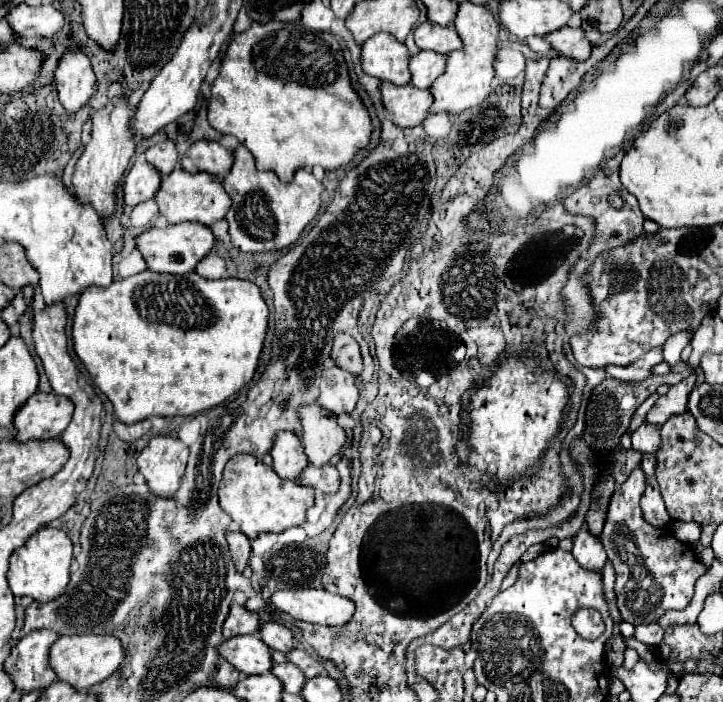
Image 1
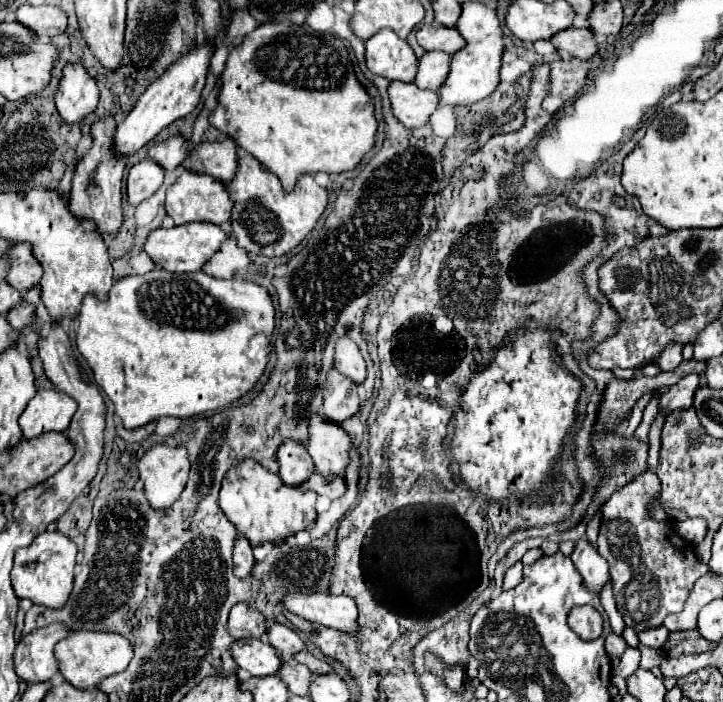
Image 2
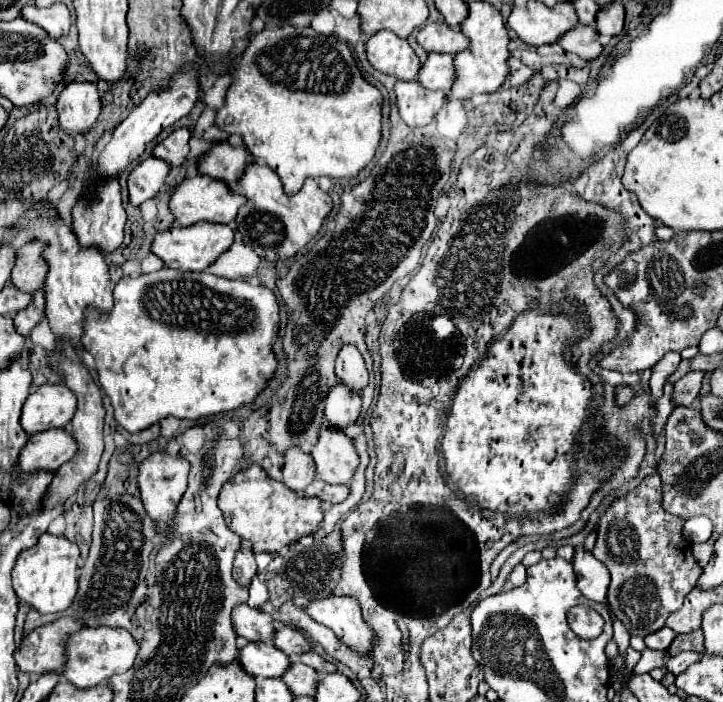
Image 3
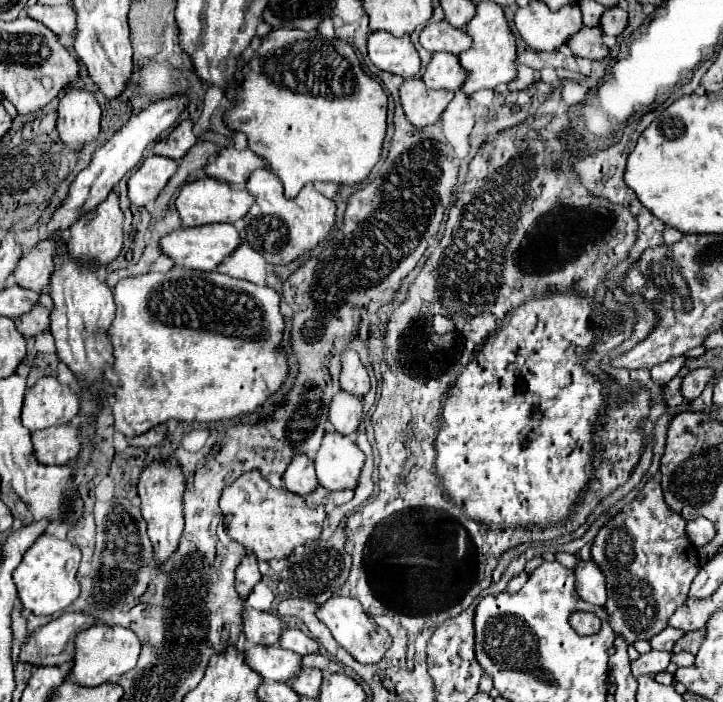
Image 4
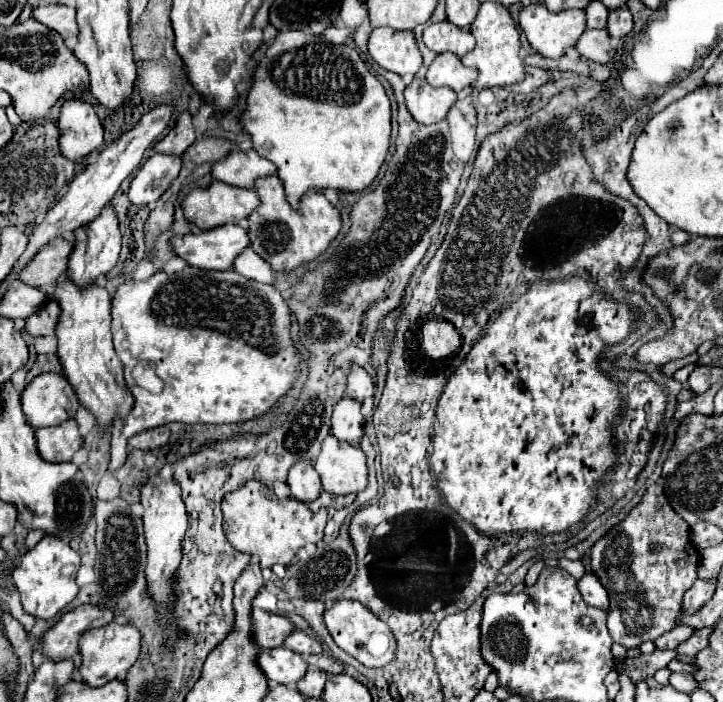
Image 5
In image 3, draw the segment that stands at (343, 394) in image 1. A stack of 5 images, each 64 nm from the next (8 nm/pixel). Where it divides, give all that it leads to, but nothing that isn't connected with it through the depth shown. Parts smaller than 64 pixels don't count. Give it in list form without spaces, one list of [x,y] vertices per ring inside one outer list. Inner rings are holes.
[[[344,384],[330,386],[328,396],[326,396],[324,414],[332,426],[344,430],[348,424],[354,424],[360,416],[360,408],[362,408],[362,400],[358,392],[346,388]]]

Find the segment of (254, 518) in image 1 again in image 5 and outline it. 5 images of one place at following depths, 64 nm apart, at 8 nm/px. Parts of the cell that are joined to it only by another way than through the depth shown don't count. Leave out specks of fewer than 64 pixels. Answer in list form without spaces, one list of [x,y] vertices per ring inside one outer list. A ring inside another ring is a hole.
[[[248,480],[238,490],[228,492],[222,500],[224,512],[224,534],[228,542],[240,550],[258,558],[262,568],[274,564],[290,564],[298,548],[308,542],[320,542],[324,538],[326,508],[310,512],[308,506],[296,498],[278,498],[266,484],[258,480]]]

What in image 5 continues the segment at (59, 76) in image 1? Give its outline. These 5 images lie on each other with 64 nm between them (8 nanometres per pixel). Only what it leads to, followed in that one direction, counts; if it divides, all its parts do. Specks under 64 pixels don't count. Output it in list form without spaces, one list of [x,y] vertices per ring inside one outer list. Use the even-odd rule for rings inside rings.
[[[70,98],[62,104],[58,130],[60,150],[70,160],[82,160],[104,142],[104,130],[96,108],[78,98]]]

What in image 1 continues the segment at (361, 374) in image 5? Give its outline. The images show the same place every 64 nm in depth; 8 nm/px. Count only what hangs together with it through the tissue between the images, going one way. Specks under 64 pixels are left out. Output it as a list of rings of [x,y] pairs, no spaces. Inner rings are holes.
[[[336,334],[334,336],[334,346],[332,346],[332,360],[336,366],[342,370],[352,372],[354,376],[360,376],[362,372],[362,356],[360,356],[360,346],[350,334]]]

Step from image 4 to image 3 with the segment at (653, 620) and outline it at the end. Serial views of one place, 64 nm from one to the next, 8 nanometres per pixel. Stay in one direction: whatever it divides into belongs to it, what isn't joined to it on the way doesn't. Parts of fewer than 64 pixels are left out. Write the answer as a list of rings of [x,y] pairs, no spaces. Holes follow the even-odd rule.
[[[650,474],[624,498],[616,498],[600,516],[598,542],[592,550],[612,576],[608,604],[624,622],[626,630],[642,638],[660,630],[668,614],[680,610],[686,594],[696,586],[702,574],[702,568],[692,556],[692,546],[688,546],[680,534],[684,520],[664,512],[660,502],[660,476]]]

